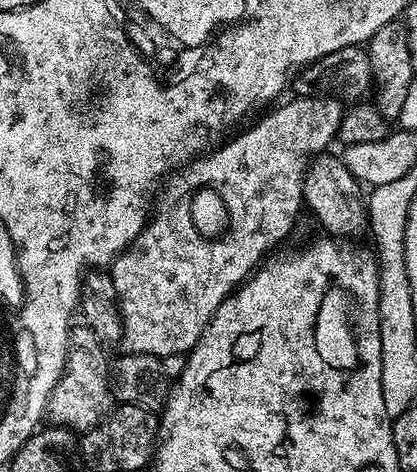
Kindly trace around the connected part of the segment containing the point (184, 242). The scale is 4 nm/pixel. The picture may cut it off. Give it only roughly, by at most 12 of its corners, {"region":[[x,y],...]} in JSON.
{"region":[[345,103],[180,167],[110,265],[122,346],[187,355],[291,232]]}

